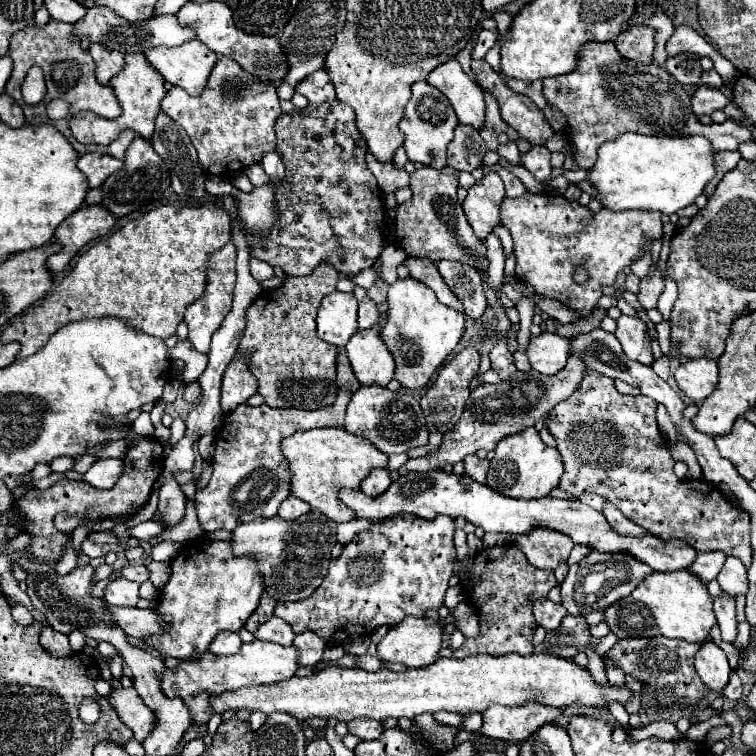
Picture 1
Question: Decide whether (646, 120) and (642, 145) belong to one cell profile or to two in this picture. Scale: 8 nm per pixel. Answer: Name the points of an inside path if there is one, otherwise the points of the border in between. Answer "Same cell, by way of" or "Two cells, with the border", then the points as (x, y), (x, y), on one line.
Two cells, with the border (593, 168), (597, 160), (598, 148), (601, 148), (602, 144), (610, 140), (615, 140), (618, 136), (623, 136), (626, 132), (661, 137), (699, 135)

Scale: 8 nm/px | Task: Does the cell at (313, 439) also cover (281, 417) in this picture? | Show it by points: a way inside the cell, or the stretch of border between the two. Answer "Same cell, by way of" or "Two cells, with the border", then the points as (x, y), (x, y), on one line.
Two cells, with the border (291, 495), (289, 464), (286, 462), (286, 457), (282, 454), (281, 441), (299, 431), (325, 427), (344, 427)

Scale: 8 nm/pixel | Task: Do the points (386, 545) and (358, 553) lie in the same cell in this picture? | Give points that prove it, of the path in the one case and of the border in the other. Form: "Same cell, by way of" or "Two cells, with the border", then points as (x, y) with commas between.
Same cell, by way of (372, 549)

